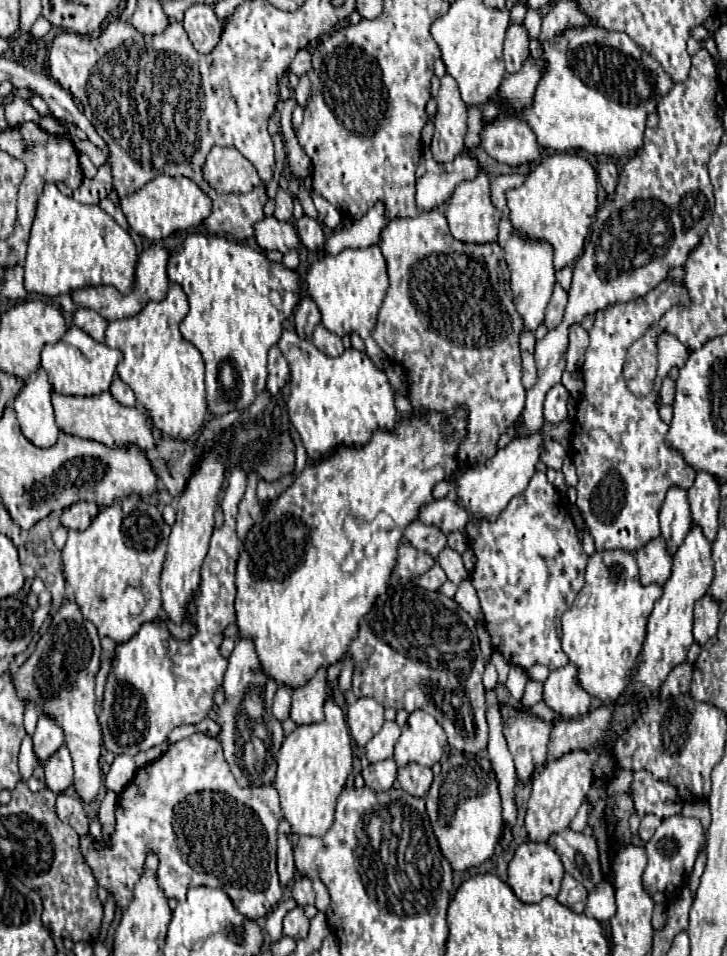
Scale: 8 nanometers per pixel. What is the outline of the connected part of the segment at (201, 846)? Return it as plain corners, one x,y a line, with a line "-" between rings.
195,732
193,736
175,742
159,760
139,768
133,782
119,796
115,818
117,824
111,846
103,842
103,848
97,850
95,840
85,836
81,838
81,852
91,866
97,884
115,894
121,910
125,910
131,900
131,890
139,880
139,866
145,862
147,850
153,850
159,856
157,876
167,898
183,900
191,886
213,886
223,890
237,912
249,920
265,918
281,902
281,884
275,866
275,834
277,824
283,818
279,796
273,786
259,786
259,790
239,788
223,760
223,750
219,748
217,738
207,738
203,732

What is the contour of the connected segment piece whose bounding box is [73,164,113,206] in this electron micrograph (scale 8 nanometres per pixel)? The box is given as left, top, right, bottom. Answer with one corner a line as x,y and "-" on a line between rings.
103,164
95,178
83,180
83,184
73,192
73,198
77,202
97,206
101,200
109,196
109,192
113,192
113,174
111,174
111,166

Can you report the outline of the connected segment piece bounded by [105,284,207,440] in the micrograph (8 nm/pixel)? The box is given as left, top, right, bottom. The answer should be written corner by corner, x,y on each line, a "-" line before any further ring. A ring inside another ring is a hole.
171,284
165,300
149,302
131,318
111,320
105,332
105,342
123,352
117,374
135,392
137,406
147,412
151,424
159,432
179,440
189,440
201,428
207,414
203,358
179,332
179,324
187,312
187,296
177,284

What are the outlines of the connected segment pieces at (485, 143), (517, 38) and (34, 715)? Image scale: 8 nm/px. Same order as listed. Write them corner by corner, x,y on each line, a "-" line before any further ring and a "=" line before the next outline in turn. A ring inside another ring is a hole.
501,116
483,126
481,148
497,162
509,166
535,162
543,154
543,146
537,142
529,124
511,116
=
509,26
507,38
505,38
505,48
503,48
505,70
509,74
519,72
527,54
529,54
529,38
525,32
525,26
=
29,704
29,706
27,706
27,710
25,710
25,730
27,730
27,734
29,734
29,736
35,732
37,718
39,718
37,708
35,708
33,704

